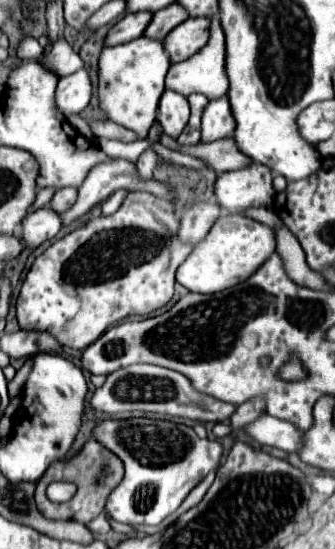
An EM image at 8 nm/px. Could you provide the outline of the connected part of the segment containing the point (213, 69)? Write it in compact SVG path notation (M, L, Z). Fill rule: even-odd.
M218 18L212 22L206 48L186 60L184 70L188 70L188 80L166 80L166 88L174 88L184 96L200 92L208 100L220 98L228 92L230 80L226 76L226 40Z

